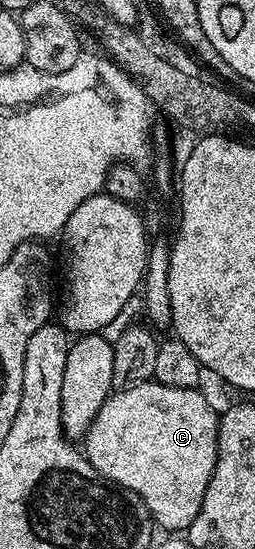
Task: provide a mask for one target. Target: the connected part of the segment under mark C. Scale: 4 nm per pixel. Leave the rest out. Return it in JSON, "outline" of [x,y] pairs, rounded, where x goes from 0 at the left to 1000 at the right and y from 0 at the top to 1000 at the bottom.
{"outline":[[[596,690],[431,714],[404,741],[388,741],[388,756],[373,756],[329,792],[329,831],[349,847],[388,858],[388,865],[478,891],[529,894],[627,962],[635,956],[647,964],[737,965],[765,938],[780,938],[780,923],[796,923],[796,902],[812,902],[812,880],[827,880],[851,842],[859,752],[835,747],[827,732],[773,707],[655,705]]]}

